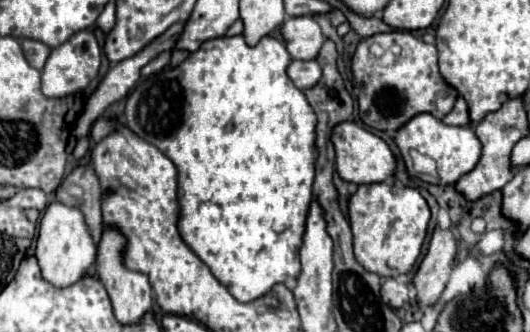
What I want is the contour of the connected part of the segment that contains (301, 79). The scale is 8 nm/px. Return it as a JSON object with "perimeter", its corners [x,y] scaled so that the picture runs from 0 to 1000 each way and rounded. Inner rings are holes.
{"perimeter":[[[549,181],[549,193],[542,199],[542,229],[564,271],[575,271],[602,247],[606,205],[594,181]]]}

